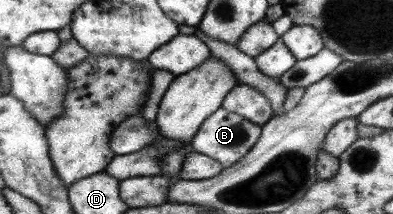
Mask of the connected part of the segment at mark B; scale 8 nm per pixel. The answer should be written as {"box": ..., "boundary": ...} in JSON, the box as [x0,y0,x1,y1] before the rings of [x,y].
{"box":[190,107,261,168],"boundary":[[[221,107],[215,114],[209,115],[209,118],[205,119],[201,128],[193,136],[190,146],[193,151],[213,158],[221,163],[223,168],[228,168],[242,160],[249,153],[254,143],[259,141],[261,132],[261,126],[254,125],[241,115],[226,111]]]}

